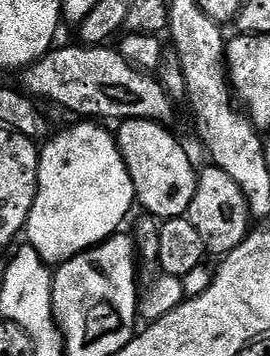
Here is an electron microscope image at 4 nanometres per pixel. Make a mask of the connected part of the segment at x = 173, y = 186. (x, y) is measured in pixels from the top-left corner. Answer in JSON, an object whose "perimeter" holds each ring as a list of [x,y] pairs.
{"perimeter":[[[125,119],[118,124],[117,142],[119,152],[125,161],[125,169],[129,169],[129,177],[133,181],[135,198],[138,206],[144,207],[146,214],[156,221],[164,219],[182,219],[186,216],[189,205],[193,205],[193,193],[197,193],[199,176],[197,167],[191,164],[185,148],[171,131],[166,131],[162,122],[153,119]]]}

